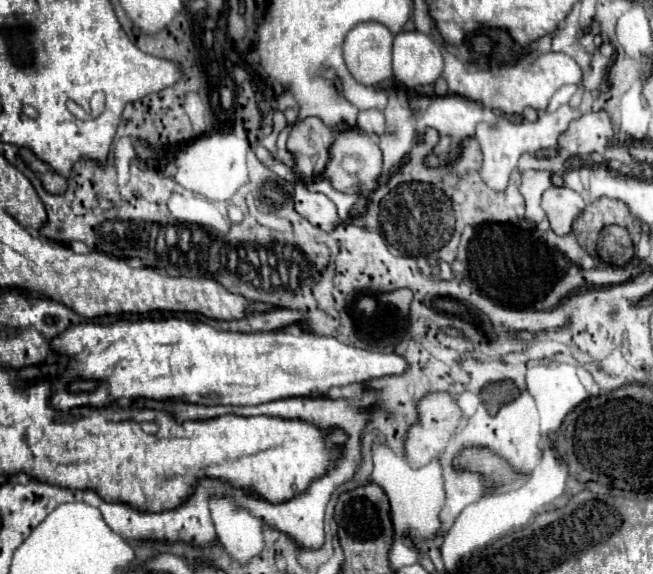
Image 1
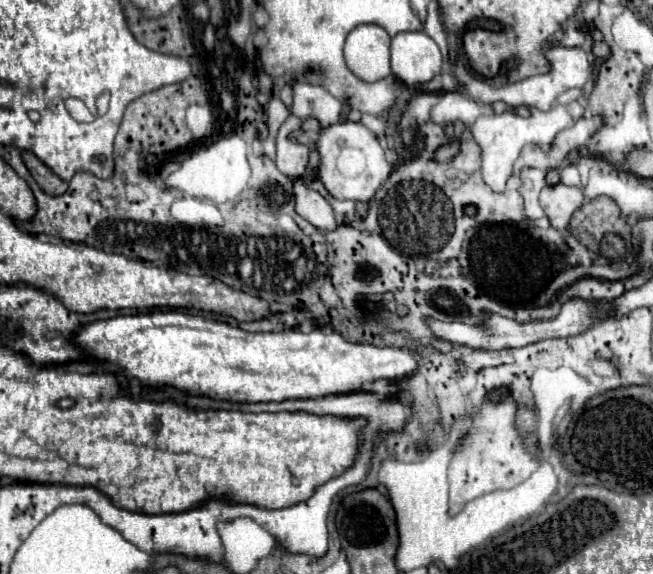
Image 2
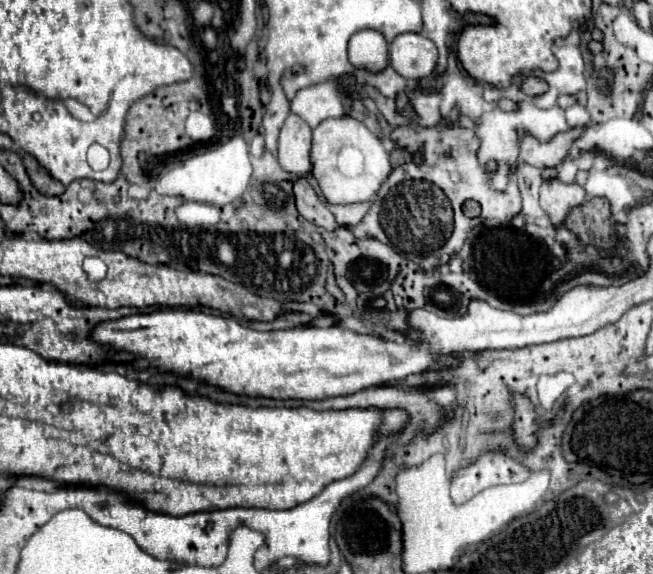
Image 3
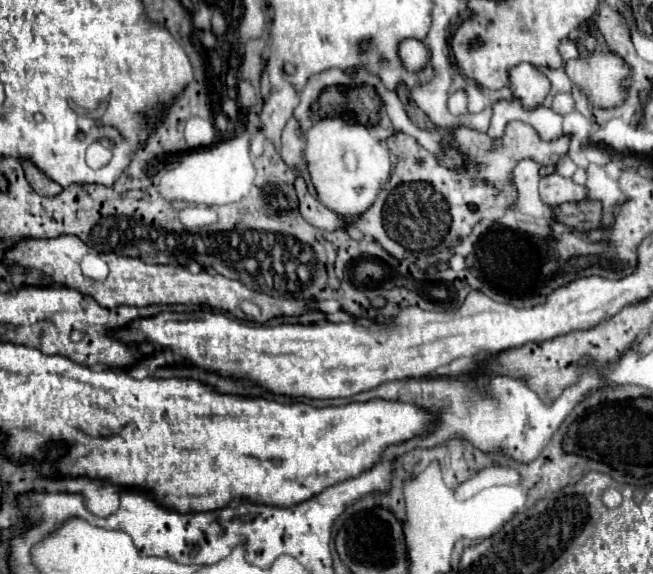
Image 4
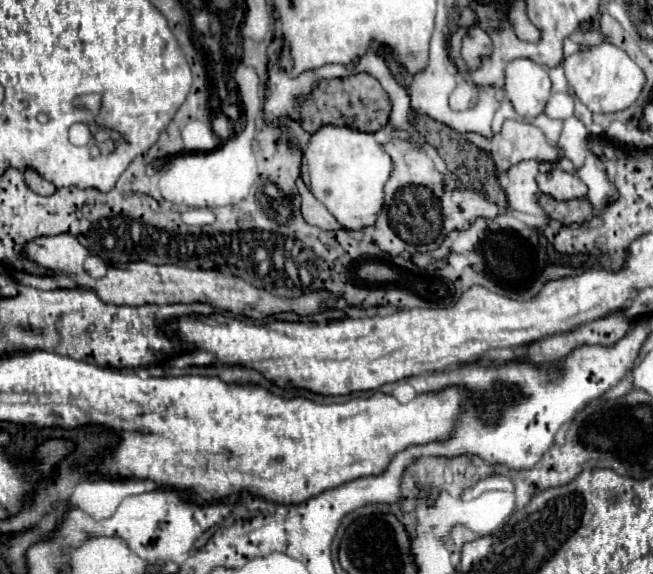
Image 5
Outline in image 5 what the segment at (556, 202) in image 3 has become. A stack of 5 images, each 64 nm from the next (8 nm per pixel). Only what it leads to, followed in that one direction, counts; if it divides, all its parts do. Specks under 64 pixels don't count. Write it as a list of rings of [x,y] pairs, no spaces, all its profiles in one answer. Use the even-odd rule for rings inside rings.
[[[552,168],[548,174],[538,174],[536,182],[542,194],[564,202],[584,198],[588,190],[586,184],[576,174],[566,174],[560,168]]]

